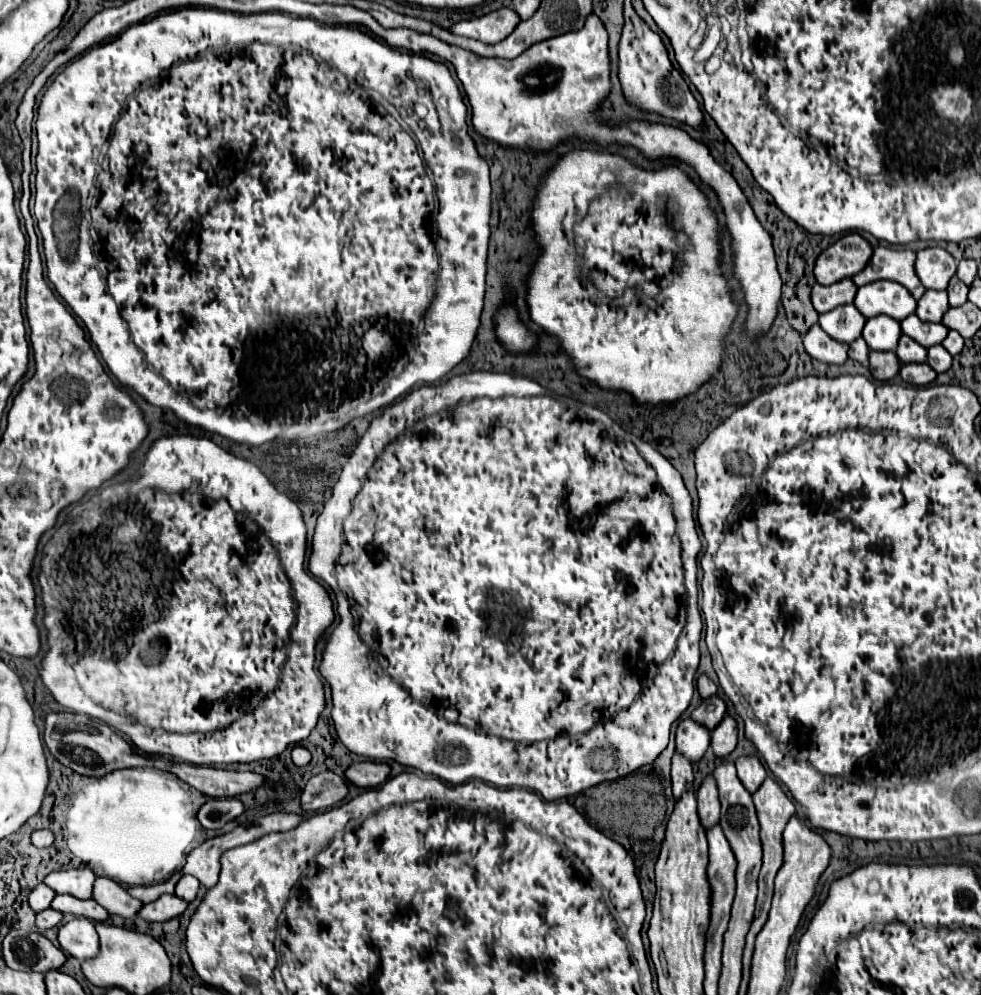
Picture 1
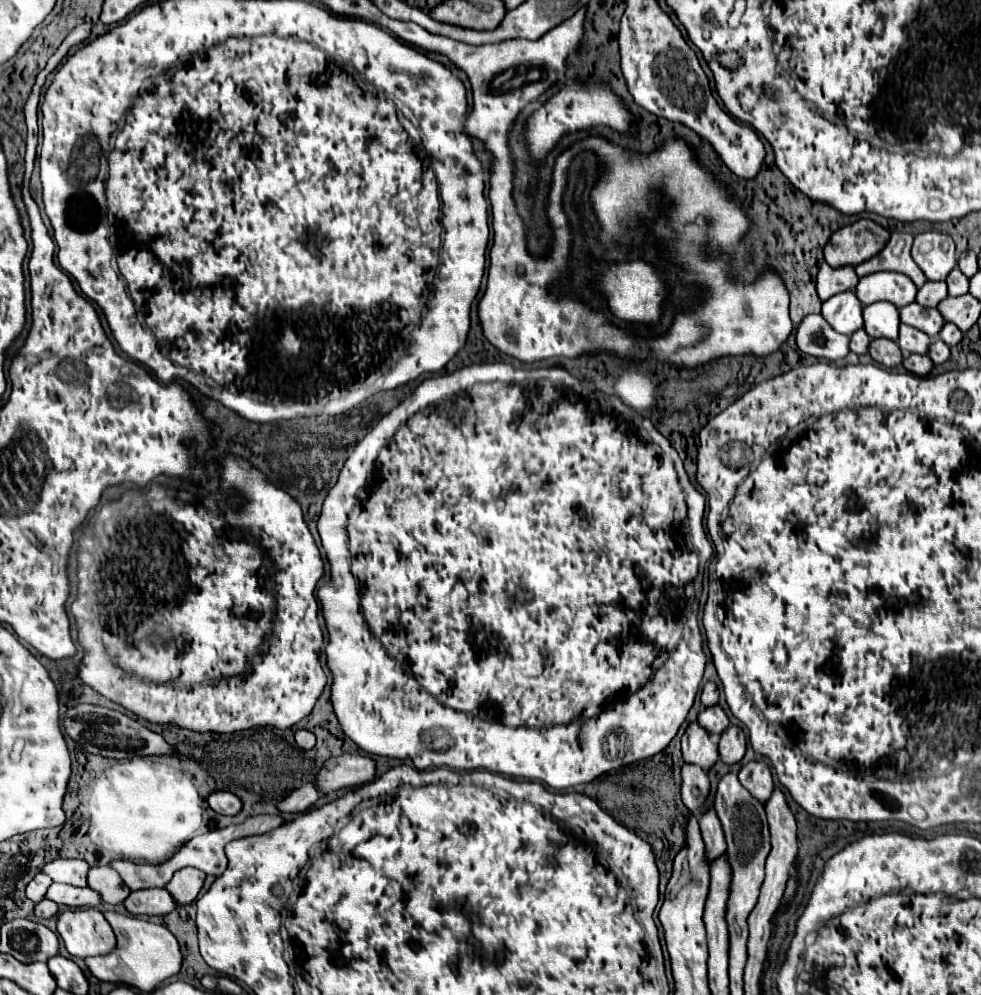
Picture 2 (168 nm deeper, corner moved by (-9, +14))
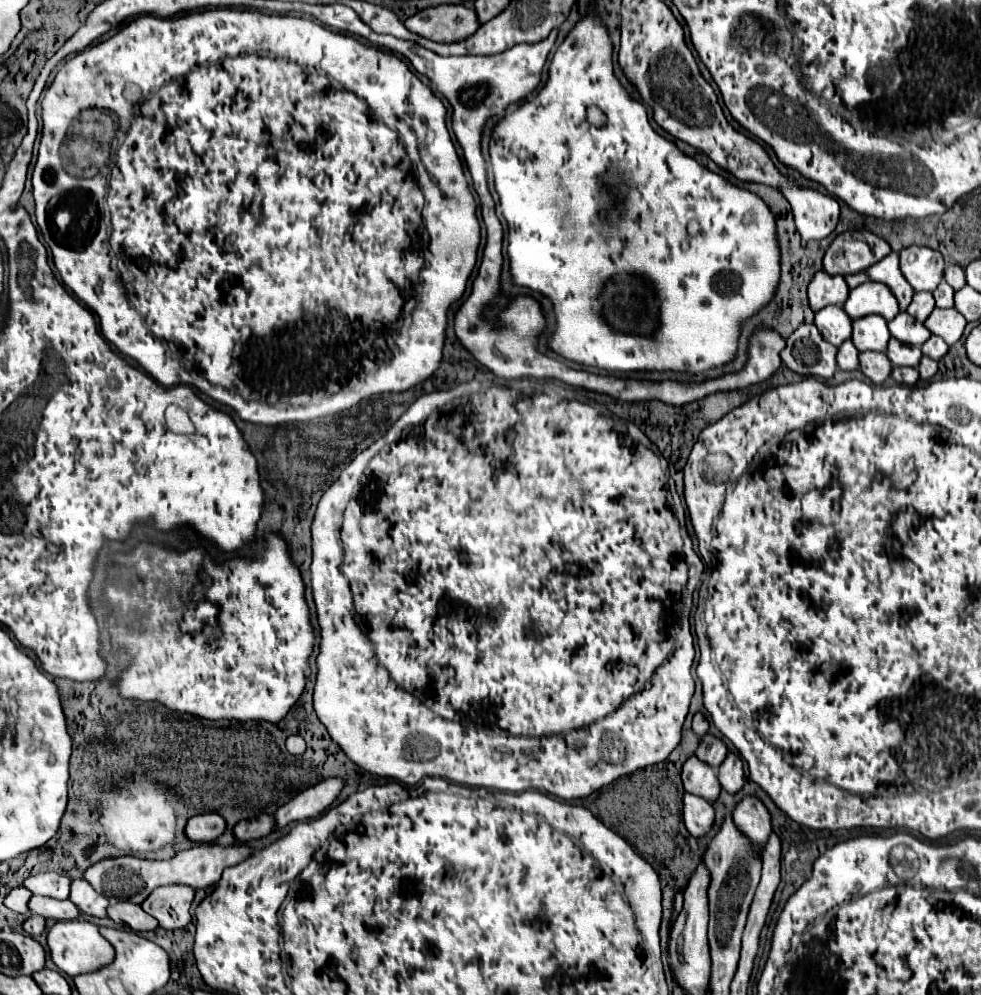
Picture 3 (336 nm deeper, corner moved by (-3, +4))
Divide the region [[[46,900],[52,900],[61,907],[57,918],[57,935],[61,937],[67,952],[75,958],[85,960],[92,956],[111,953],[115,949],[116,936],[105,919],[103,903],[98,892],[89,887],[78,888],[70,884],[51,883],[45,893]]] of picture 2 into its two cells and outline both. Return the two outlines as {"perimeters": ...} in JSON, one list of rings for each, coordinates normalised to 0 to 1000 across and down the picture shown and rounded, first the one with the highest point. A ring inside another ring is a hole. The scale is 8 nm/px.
{"perimeters":[[[[52,887],[46,897],[47,905],[53,905],[58,910],[69,914],[97,913],[105,911],[100,896],[91,891],[80,892],[71,888]]],[[[103,912],[64,913],[57,928],[59,942],[64,944],[68,957],[76,963],[87,965],[117,954],[118,941]]]]}

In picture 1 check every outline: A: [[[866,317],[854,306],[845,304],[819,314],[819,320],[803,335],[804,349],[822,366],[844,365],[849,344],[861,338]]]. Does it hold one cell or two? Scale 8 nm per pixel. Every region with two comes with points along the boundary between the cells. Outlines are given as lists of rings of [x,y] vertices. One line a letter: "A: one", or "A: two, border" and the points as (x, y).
A: two, border (817, 322), (829, 335), (848, 345)

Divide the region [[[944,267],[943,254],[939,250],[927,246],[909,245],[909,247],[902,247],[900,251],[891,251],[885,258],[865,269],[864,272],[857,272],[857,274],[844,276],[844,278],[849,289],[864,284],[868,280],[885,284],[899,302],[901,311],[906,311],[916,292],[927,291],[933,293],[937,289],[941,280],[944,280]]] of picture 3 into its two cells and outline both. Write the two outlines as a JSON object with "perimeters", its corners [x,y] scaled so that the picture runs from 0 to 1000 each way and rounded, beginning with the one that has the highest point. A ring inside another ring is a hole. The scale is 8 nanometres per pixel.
{"perimeters":[[[[927,246],[915,252],[917,268],[925,284],[933,293],[949,293],[962,281],[962,260],[957,251]]],[[[910,251],[902,259],[890,265],[887,269],[882,270],[881,273],[874,273],[874,275],[860,277],[860,279],[863,282],[865,290],[881,285],[885,281],[902,285],[902,287],[907,289],[907,293],[910,293],[912,301],[916,304],[918,313],[924,313],[934,293],[925,284],[923,277],[920,277],[916,263],[915,252]]]]}

